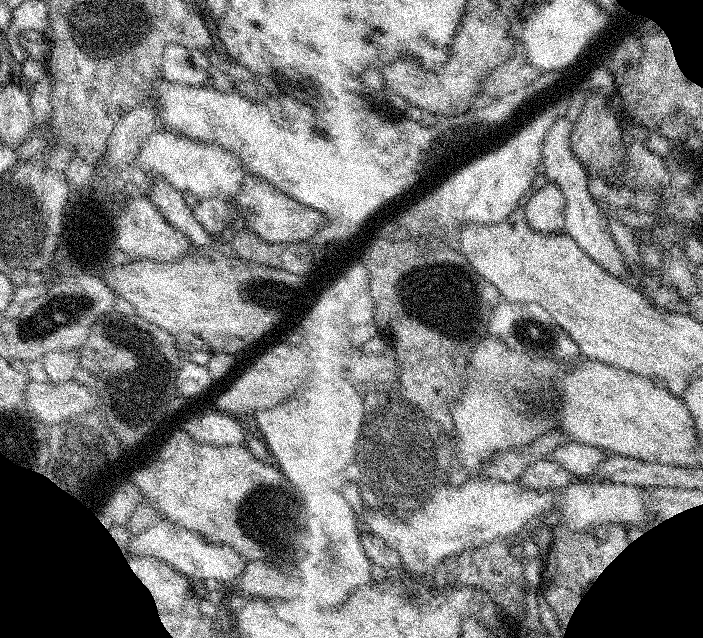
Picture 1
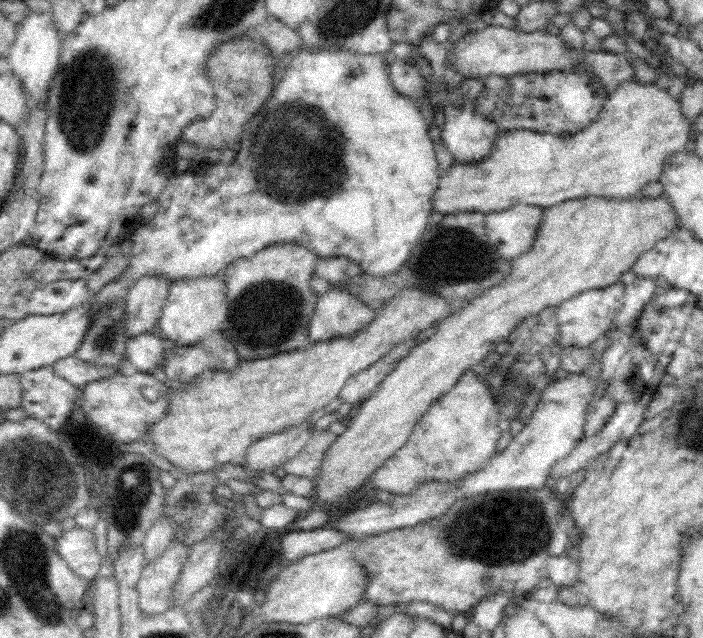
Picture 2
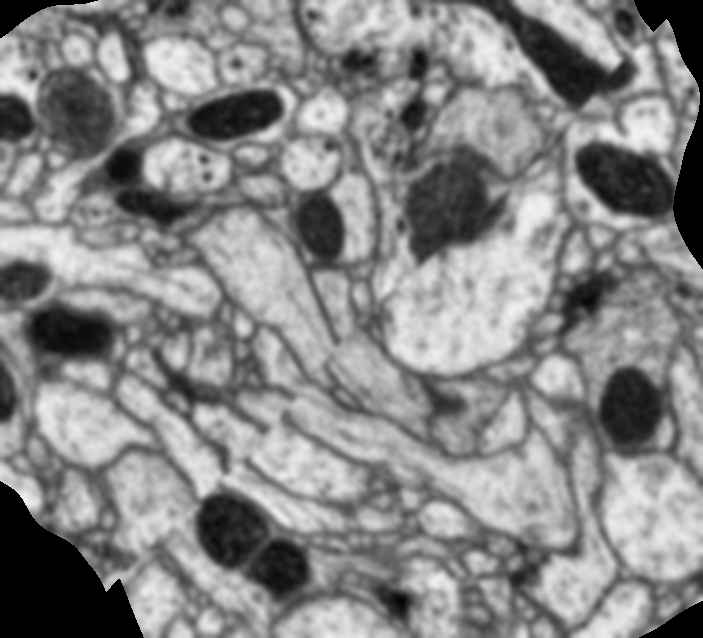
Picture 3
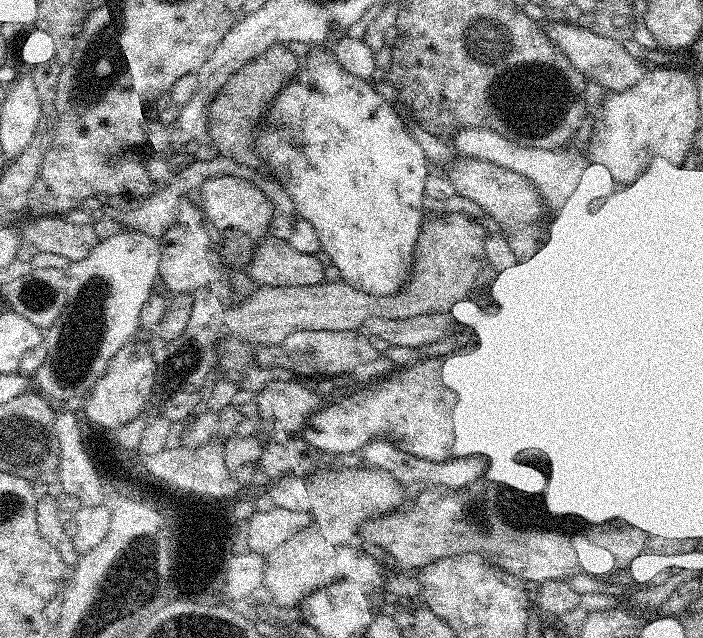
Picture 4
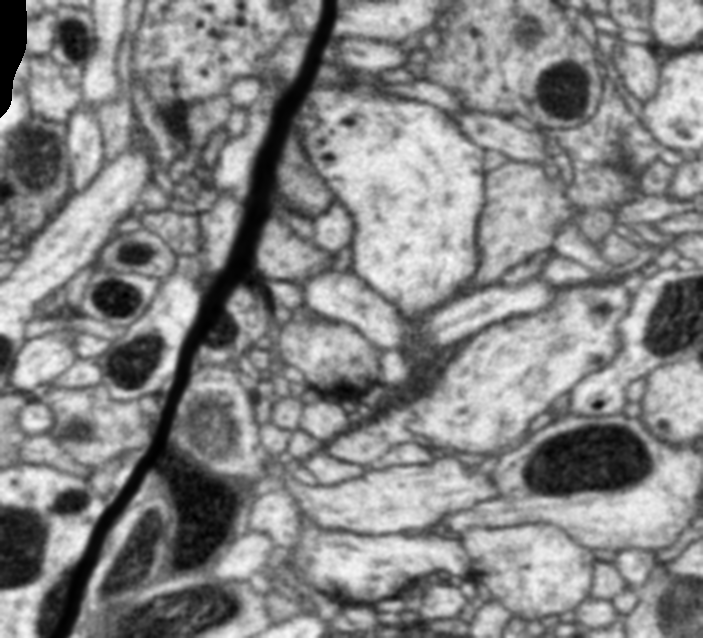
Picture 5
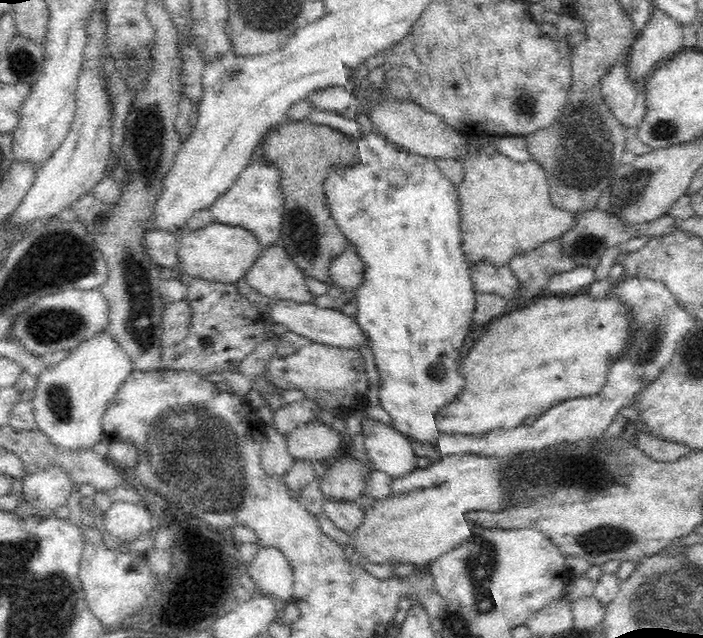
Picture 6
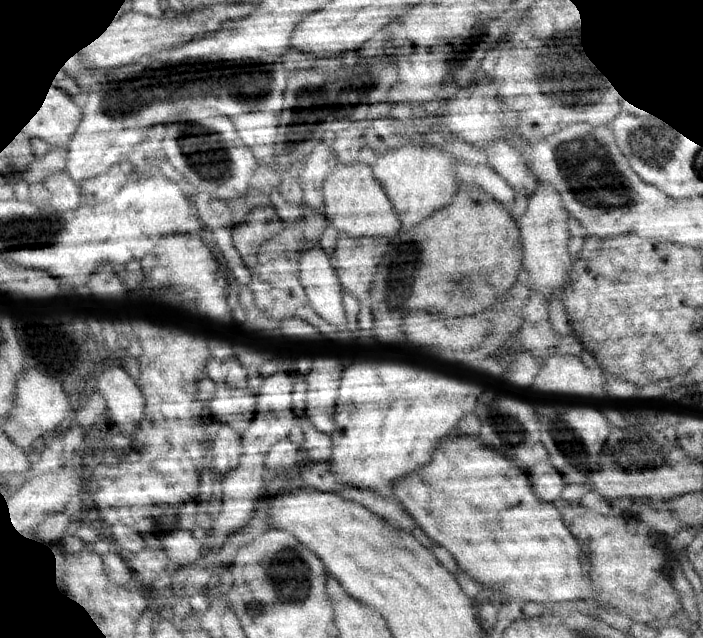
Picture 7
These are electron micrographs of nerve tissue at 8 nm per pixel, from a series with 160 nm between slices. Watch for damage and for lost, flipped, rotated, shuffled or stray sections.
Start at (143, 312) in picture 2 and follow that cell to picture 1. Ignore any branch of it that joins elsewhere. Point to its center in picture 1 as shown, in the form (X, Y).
(202, 172)

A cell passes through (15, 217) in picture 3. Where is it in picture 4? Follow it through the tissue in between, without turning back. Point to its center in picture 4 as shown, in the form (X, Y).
(93, 523)

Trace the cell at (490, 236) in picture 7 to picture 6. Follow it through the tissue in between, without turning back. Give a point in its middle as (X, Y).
(306, 153)

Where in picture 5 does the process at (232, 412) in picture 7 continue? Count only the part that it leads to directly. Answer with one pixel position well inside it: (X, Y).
(485, 401)

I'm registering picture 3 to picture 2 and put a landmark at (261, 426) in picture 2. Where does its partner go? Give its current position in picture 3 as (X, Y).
(230, 271)

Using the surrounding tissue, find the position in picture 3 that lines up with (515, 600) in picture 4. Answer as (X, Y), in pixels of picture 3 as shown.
(185, 607)

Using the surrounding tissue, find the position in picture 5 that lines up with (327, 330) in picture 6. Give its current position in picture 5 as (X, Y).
(324, 294)

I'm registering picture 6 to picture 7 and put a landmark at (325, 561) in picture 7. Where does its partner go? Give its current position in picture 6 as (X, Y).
(484, 501)

